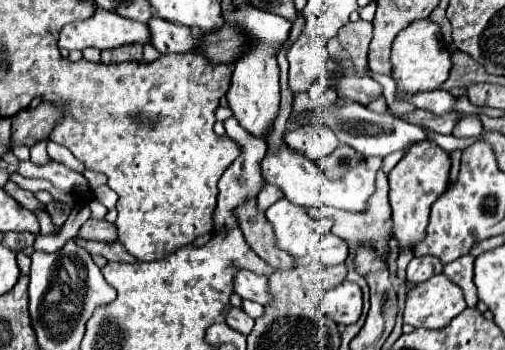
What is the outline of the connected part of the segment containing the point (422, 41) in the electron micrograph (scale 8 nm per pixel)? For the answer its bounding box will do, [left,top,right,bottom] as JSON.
[391,19,453,93]

